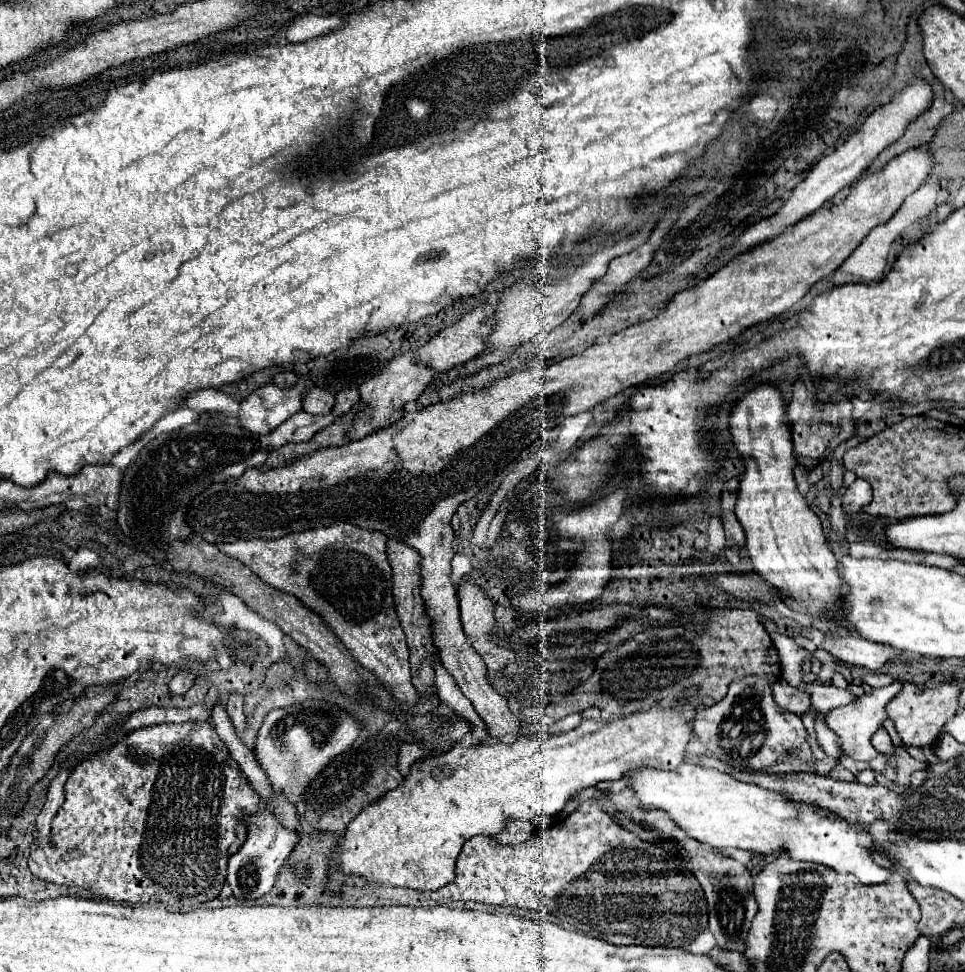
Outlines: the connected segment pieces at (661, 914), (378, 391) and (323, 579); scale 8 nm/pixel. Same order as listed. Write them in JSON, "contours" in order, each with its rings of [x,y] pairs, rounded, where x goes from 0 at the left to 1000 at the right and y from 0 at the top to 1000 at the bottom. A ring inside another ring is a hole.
{"contours":[[[[611,822],[611,824],[605,824],[593,838],[580,843],[576,849],[564,855],[555,855],[553,863],[547,863],[539,869],[533,869],[533,871],[520,871],[520,869],[514,869],[508,861],[502,861],[502,859],[493,859],[489,863],[485,863],[475,880],[475,886],[473,886],[473,902],[470,906],[466,906],[464,910],[460,910],[458,915],[452,915],[446,919],[446,933],[448,927],[452,927],[454,931],[460,931],[465,929],[464,932],[473,934],[472,928],[466,927],[495,927],[495,929],[506,929],[506,931],[520,931],[520,933],[535,933],[535,935],[553,935],[553,937],[560,937],[560,939],[572,939],[578,948],[582,948],[582,923],[591,923],[591,952],[597,954],[599,958],[605,958],[613,964],[622,964],[634,972],[674,972],[674,974],[680,974],[680,972],[686,972],[686,974],[713,974],[734,952],[734,929],[732,929],[732,923],[730,923],[730,917],[723,908],[723,904],[719,902],[719,898],[711,892],[711,888],[703,882],[696,882],[690,878],[690,873],[682,867],[669,867],[665,865],[659,857],[653,857],[649,851],[645,851],[645,847],[640,847],[640,843],[636,838],[630,838],[628,834],[624,834],[622,830],[618,830],[618,824]],[[620,888],[620,900],[607,900],[616,890]]],[[[421,361],[408,369],[404,369],[404,373],[400,373],[400,378],[390,384],[385,390],[381,390],[379,394],[373,396],[373,406],[375,406],[375,413],[379,413],[383,417],[383,423],[381,425],[375,425],[371,427],[371,433],[367,435],[367,441],[363,443],[363,450],[365,452],[375,452],[379,450],[381,445],[398,439],[398,437],[404,437],[404,435],[410,435],[415,429],[417,429],[417,421],[423,413],[429,413],[435,408],[435,404],[446,396],[448,388],[452,386],[450,380],[446,380],[444,376],[437,376],[429,369],[431,361]]],[[[346,538],[292,555],[245,557],[228,561],[228,565],[257,581],[284,606],[305,612],[313,622],[330,631],[365,676],[375,686],[383,688],[410,719],[423,725],[431,723],[431,709],[425,701],[425,670],[412,633],[408,631],[406,583],[402,579],[400,552],[396,548],[377,546],[365,538]]]]}

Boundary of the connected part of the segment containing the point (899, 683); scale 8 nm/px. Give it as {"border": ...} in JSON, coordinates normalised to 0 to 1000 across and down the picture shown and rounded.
{"border":[[[926,699],[926,703],[918,705],[918,707],[912,707],[912,709],[904,709],[902,713],[895,713],[893,717],[889,717],[887,721],[883,721],[881,725],[875,725],[875,727],[866,727],[858,734],[856,742],[858,742],[858,748],[868,756],[870,760],[870,766],[873,766],[873,777],[881,777],[889,783],[902,783],[908,779],[908,771],[904,766],[904,756],[914,748],[914,742],[916,742],[916,727],[920,721],[924,721],[939,703],[947,703],[947,701],[939,701],[939,699]]]}

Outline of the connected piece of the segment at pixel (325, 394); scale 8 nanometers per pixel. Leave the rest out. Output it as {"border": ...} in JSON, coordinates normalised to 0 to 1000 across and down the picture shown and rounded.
{"border":[[[323,398],[315,408],[315,423],[323,427],[338,427],[346,419],[346,406],[338,400]]]}

